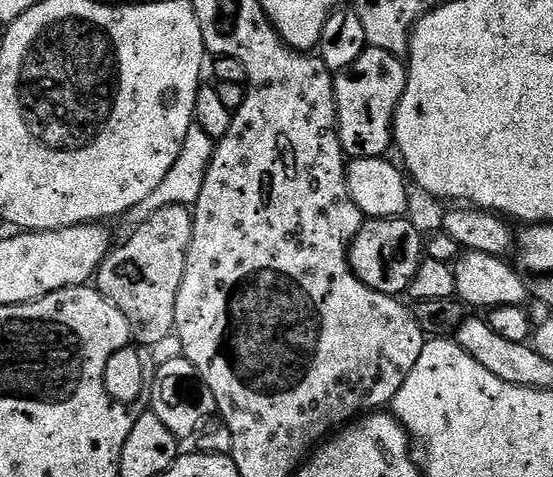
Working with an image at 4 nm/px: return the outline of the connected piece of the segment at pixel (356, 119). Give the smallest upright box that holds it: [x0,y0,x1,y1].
[333,46,408,160]

